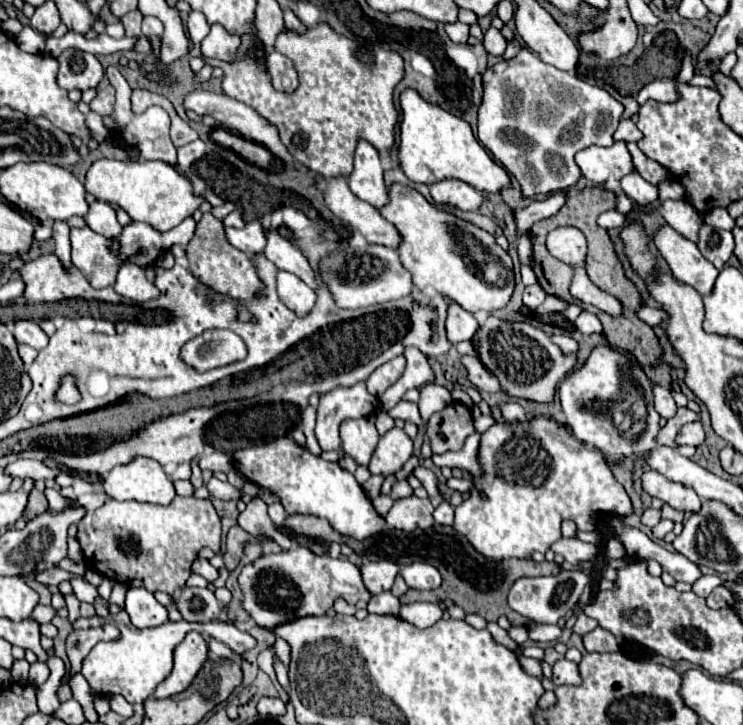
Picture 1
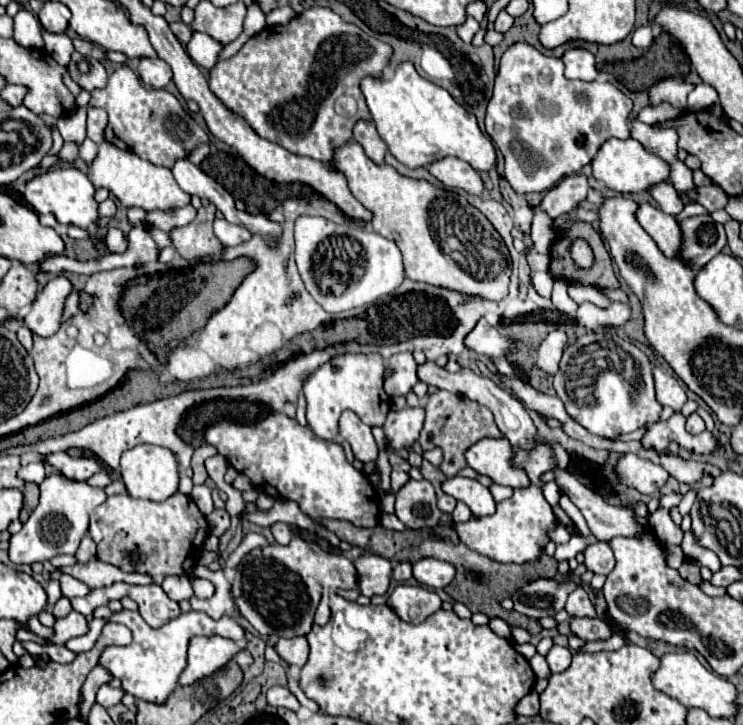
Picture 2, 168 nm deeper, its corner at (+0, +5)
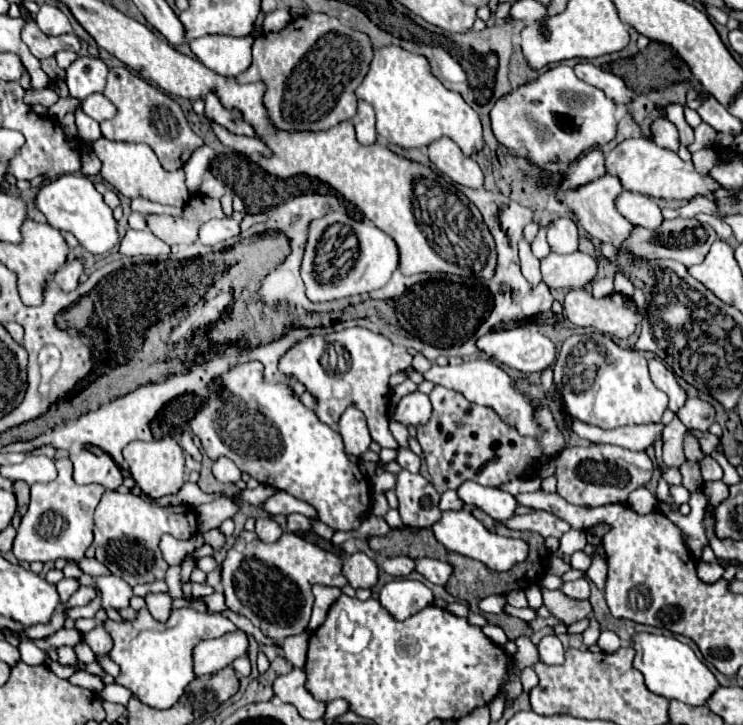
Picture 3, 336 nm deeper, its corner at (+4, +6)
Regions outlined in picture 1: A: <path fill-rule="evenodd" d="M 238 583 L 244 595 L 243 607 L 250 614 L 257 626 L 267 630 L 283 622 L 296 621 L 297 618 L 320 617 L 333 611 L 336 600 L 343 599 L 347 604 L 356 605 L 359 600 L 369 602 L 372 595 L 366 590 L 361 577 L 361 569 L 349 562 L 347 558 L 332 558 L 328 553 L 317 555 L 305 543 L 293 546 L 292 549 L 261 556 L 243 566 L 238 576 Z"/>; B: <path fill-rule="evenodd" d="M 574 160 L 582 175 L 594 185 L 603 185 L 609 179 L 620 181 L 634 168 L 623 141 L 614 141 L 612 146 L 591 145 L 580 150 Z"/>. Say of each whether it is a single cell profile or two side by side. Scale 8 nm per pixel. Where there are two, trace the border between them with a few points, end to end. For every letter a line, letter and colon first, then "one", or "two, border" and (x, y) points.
A: one
B: one

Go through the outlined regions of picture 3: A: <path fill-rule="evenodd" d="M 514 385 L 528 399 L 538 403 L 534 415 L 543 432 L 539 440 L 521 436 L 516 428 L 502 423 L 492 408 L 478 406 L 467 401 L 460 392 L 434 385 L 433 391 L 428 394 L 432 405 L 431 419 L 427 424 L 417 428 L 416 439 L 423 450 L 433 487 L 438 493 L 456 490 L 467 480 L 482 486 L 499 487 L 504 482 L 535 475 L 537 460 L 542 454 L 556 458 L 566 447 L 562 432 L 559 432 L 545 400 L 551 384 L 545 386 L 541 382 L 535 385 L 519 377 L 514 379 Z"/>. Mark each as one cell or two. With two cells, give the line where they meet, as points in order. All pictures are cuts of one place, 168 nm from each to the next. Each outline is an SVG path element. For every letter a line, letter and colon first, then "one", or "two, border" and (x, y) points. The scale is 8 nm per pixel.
A: one

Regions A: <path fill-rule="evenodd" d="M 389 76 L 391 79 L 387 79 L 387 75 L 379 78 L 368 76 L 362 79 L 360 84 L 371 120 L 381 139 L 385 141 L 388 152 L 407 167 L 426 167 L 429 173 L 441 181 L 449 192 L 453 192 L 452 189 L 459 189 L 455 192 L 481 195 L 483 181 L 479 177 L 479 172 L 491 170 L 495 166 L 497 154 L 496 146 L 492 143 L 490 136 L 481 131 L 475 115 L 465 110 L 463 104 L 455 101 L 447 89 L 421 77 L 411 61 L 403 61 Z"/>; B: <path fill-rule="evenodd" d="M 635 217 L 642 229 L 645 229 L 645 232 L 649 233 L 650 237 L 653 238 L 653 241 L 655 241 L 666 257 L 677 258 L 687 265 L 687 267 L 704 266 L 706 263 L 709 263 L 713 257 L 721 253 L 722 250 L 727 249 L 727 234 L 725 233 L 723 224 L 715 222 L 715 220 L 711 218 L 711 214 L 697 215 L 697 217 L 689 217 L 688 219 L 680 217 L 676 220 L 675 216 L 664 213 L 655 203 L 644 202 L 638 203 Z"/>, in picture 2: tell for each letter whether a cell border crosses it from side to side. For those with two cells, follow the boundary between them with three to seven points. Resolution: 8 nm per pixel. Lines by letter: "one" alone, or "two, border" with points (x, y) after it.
A: two, border (425, 166), (433, 160), (451, 155), (465, 160), (479, 171)
B: two, border (678, 220), (681, 240), (676, 257)

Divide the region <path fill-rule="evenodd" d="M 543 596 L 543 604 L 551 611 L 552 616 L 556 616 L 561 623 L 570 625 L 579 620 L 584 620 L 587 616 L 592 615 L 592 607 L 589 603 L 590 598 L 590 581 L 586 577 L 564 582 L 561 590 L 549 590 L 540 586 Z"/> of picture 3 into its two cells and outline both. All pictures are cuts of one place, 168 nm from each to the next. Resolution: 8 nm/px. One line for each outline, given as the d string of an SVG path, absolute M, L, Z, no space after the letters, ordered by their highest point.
M586 577L564 582L561 588L569 599L587 600L590 598L590 581Z
M540 586L543 604L561 623L570 625L592 615L589 600L572 600L561 590L549 590Z

